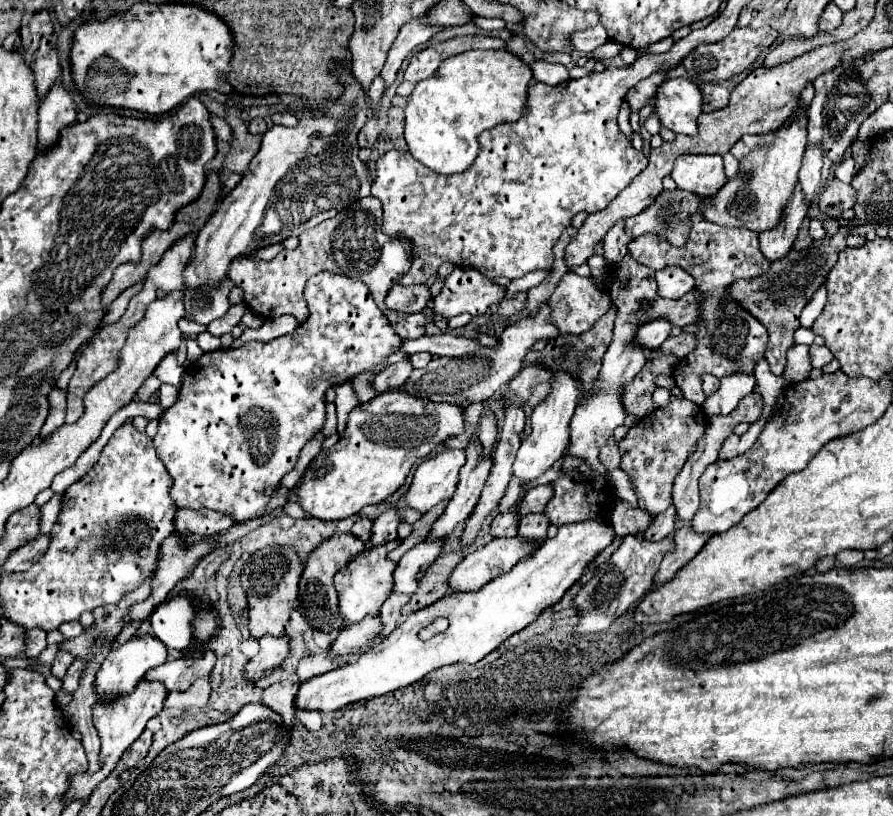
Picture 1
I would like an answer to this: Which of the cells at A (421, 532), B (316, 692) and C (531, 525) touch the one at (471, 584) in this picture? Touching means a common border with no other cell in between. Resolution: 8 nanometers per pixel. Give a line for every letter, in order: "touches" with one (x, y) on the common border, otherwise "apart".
A: apart
B: touches (499, 575)
C: touches (528, 538)

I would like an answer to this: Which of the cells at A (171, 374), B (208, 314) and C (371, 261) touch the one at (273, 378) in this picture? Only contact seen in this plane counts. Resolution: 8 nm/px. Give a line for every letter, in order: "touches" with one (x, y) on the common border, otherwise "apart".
A: touches (182, 376)
B: apart
C: touches (365, 286)

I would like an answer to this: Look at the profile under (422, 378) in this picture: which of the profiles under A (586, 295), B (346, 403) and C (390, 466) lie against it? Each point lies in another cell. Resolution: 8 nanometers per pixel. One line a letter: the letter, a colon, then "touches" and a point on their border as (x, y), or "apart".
A: touches (548, 316)
B: apart
C: touches (427, 399)

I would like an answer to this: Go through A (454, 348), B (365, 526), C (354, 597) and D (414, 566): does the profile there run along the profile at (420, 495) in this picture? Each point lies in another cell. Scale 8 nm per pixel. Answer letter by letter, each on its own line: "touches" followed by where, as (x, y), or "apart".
A: apart
B: apart
C: apart
D: apart

